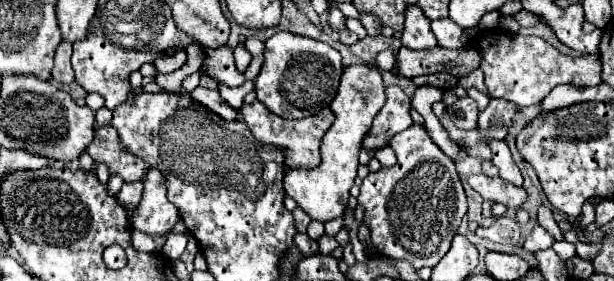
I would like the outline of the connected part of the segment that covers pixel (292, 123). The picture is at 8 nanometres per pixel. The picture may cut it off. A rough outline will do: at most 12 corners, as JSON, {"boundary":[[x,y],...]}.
{"boundary":[[262,102],[244,104],[260,144],[286,148],[288,168],[316,168],[332,126],[330,108],[284,120]]}

